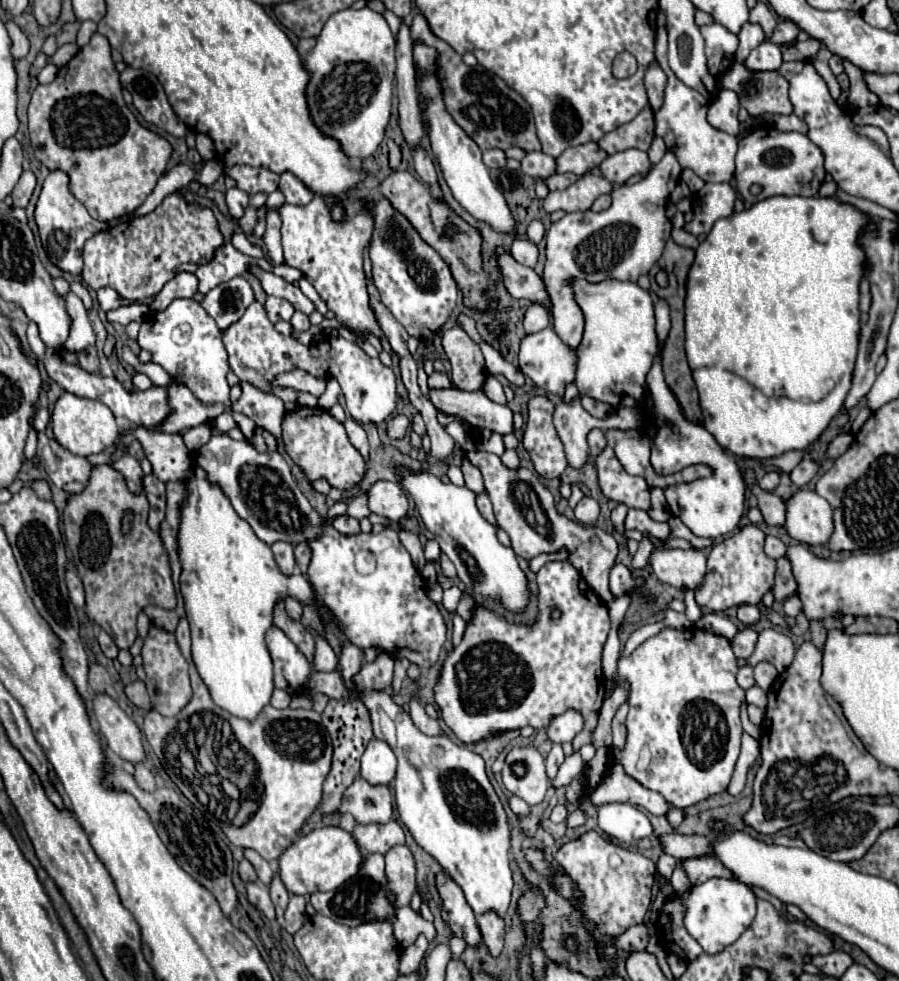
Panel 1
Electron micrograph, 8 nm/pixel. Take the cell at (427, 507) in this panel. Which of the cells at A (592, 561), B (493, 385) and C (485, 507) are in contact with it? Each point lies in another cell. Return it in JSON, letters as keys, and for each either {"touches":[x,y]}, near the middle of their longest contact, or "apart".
{"A":{"touches":[513,550]},"B":"apart","C":{"touches":[481,514]}}

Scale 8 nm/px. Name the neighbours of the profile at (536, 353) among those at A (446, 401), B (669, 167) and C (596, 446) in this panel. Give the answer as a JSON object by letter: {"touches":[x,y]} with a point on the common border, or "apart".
{"A":"apart","B":{"touches":[561,338]},"C":"apart"}

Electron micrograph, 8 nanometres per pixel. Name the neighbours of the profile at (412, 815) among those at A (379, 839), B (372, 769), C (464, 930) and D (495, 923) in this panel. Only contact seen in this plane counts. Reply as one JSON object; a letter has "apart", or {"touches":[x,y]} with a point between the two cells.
{"A":{"touches":[401,824]},"B":{"touches":[396,765]},"C":{"touches":[461,889]},"D":{"touches":[489,910]}}

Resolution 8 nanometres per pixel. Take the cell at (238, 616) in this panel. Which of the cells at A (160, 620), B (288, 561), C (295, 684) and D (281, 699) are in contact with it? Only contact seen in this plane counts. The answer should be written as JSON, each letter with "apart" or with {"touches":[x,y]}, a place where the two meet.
{"A":{"touches":[183,604]},"B":{"touches":[278,565]},"C":{"touches":[270,656]},"D":{"touches":[270,697]}}

